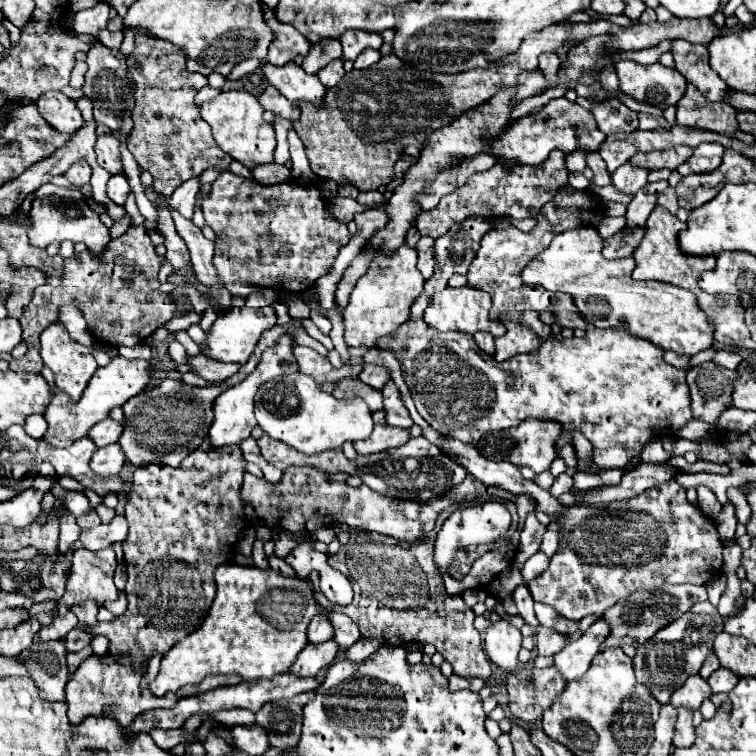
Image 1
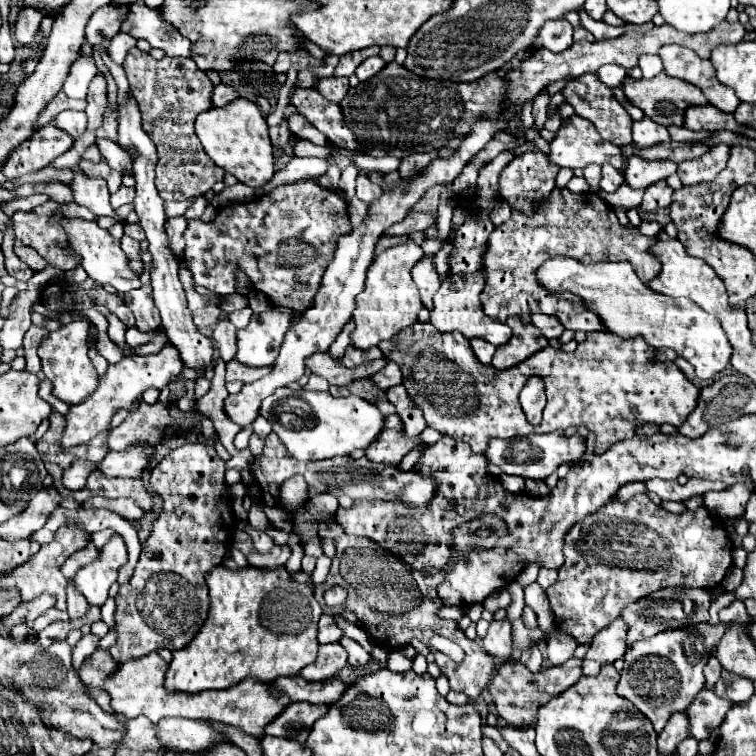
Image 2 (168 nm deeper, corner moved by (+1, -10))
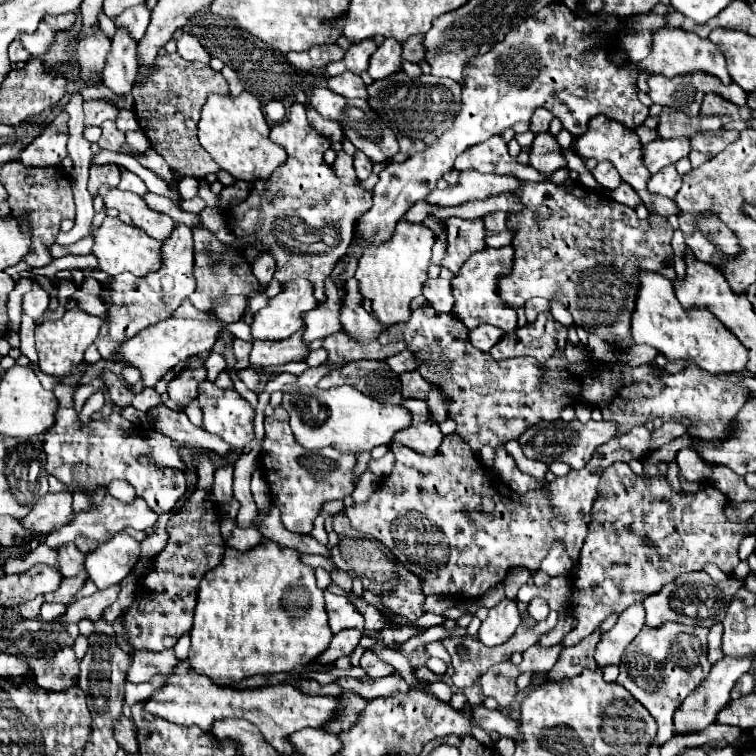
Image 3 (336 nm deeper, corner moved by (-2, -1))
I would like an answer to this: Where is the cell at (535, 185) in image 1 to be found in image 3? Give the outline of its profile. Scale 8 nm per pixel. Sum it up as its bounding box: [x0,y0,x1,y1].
[529,133,567,175]

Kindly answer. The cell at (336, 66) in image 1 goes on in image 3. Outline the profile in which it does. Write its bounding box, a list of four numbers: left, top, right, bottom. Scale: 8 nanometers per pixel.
[327,73,369,99]

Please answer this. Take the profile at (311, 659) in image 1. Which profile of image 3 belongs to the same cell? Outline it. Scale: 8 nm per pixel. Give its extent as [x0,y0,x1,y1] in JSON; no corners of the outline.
[317,629,363,665]

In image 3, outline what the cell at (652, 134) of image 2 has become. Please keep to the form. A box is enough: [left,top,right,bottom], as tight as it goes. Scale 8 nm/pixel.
[635,119,659,143]

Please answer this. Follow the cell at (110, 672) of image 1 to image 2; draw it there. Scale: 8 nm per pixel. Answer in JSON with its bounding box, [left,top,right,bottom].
[104,652,288,736]

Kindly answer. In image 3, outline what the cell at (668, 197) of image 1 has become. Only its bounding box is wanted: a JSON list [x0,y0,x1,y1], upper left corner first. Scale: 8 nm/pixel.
[611,183,641,207]

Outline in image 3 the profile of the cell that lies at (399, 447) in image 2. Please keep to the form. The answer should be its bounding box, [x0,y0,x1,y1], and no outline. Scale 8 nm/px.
[395,399,445,457]

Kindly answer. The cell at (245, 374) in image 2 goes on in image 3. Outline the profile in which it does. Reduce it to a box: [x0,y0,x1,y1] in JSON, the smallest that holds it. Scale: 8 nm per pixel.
[251,329,309,367]

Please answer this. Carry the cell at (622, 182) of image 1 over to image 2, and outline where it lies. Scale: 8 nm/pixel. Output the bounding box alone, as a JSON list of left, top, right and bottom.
[624,156,676,188]

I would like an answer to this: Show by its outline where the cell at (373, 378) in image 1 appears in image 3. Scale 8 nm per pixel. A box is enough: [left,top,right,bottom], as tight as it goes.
[387,351,417,375]

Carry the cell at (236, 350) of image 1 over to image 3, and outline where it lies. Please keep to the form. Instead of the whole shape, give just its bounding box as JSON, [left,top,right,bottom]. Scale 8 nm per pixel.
[251,279,317,339]

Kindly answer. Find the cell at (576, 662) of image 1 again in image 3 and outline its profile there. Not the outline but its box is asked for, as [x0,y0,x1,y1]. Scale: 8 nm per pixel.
[595,603,645,667]

